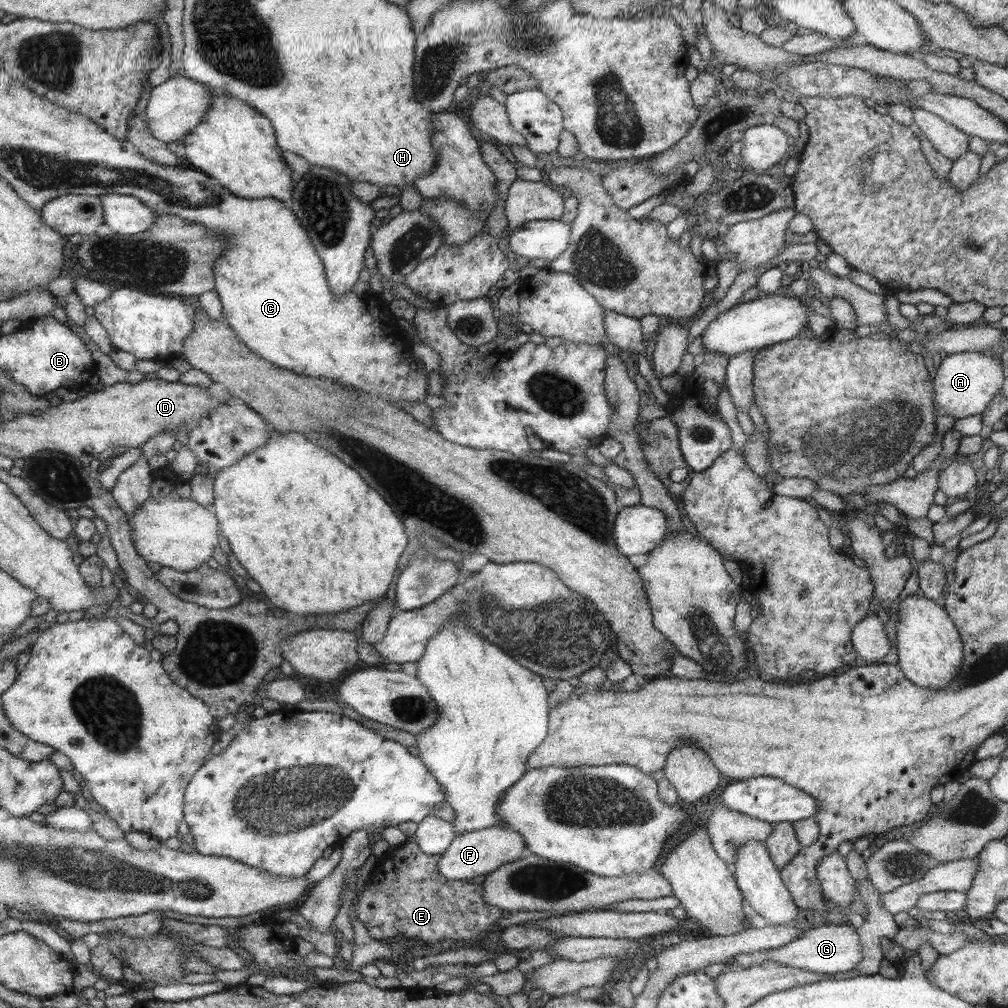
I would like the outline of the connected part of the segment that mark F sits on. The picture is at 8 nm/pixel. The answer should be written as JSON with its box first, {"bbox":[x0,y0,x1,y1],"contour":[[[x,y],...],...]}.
{"bbox":[437,825,527,881],"contour":[[[503,825],[459,834],[450,842],[446,852],[440,855],[441,860],[437,864],[438,874],[446,880],[469,881],[474,876],[490,873],[503,863],[518,860],[527,852],[525,848],[522,835]]]}

